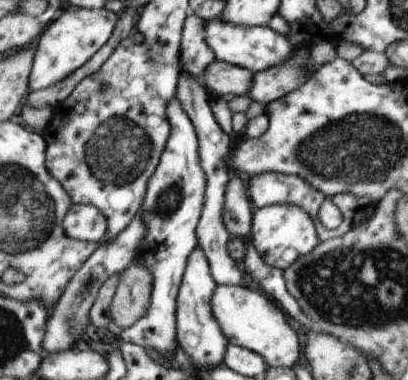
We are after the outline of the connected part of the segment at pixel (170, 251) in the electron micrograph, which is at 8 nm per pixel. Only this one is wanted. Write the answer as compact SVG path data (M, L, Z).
M177 97L168 106L170 119L170 140L162 153L160 164L150 178L149 192L141 210L144 210L144 224L148 234L144 237L133 262L146 266L152 272L153 298L146 316L120 334L123 342L154 348L166 358L172 358L178 348L177 338L177 296L182 286L190 256L199 247L197 228L204 210L206 194L206 172L202 168L197 130Z

